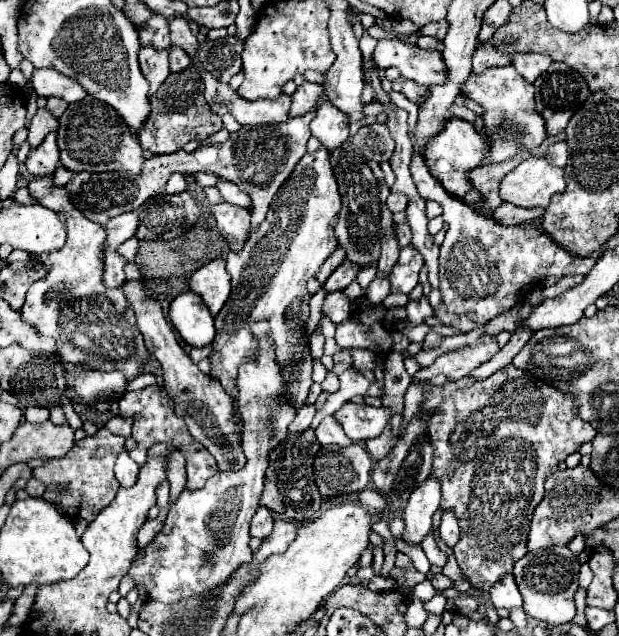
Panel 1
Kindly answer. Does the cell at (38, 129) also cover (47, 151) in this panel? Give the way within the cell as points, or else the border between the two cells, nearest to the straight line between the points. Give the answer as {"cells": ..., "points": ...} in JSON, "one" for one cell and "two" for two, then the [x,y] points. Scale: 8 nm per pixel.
{"cells":"two","points":[[30,150],[38,148],[50,132],[57,131]]}

